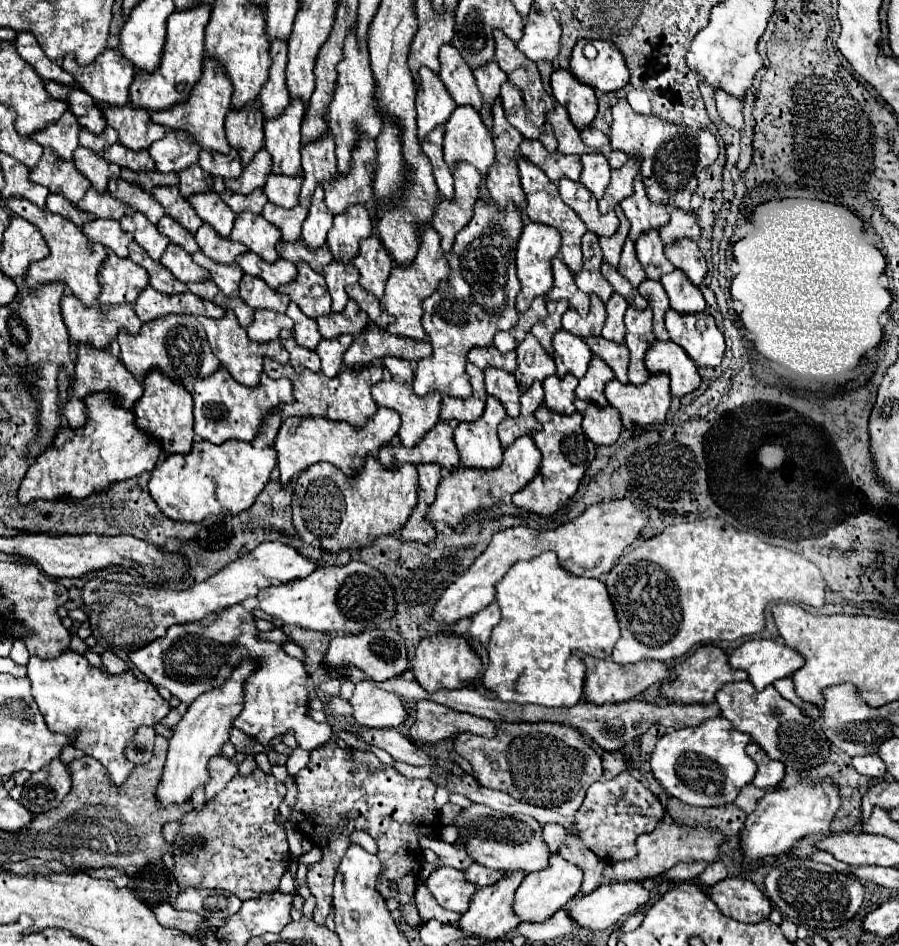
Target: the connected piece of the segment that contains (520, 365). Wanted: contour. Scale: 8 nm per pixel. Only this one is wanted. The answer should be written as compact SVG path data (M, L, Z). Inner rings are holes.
M527 334L527 338L517 346L517 382L521 392L525 392L535 380L545 380L547 376L555 374L555 362L553 358L543 350L539 340L533 334Z

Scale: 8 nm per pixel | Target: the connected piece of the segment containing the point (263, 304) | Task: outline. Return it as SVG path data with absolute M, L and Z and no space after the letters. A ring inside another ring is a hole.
M245 274L239 284L239 296L251 306L251 308L269 308L275 312L285 312L289 298L285 294L279 294L277 290L271 290L261 278L251 278Z

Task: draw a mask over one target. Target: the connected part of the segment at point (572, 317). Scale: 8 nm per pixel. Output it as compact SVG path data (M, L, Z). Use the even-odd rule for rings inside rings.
M591 296L591 310L587 318L581 318L577 310L567 310L563 314L563 328L575 336L601 336L601 328L605 324L605 304L599 296Z

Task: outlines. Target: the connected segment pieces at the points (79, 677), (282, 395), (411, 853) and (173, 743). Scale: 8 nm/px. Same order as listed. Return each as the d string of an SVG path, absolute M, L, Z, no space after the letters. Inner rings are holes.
M65 650L57 658L47 660L31 656L27 664L27 676L31 680L33 698L47 726L53 732L77 732L73 746L83 750L87 756L97 758L107 768L109 778L115 784L121 784L135 768L123 756L127 740L133 738L139 726L155 726L171 710L169 702L159 696L155 686L137 680L133 672L121 676L107 674L91 666L85 656L73 650Z
M219 368L215 374L201 378L193 386L193 400L195 400L195 434L203 440L213 444L223 444L229 438L255 438L261 420L267 412L277 408L281 402L291 402L291 380L289 378L269 378L261 372L261 380L255 388L247 388L239 384L227 368Z
M335 742L325 748L311 752L309 764L295 776L299 796L293 806L291 822L309 838L315 846L323 848L323 860L309 866L307 884L311 894L317 898L315 922L325 924L331 910L331 890L333 876L349 848L349 834L353 830L365 830L373 836L379 846L379 860L383 872L379 876L377 890L385 900L397 898L401 902L403 918L407 924L417 926L421 918L415 908L413 892L415 880L423 864L423 854L417 840L421 836L437 836L441 832L439 818L433 810L433 794L437 790L431 780L409 780L395 772L391 766L383 764L375 754L361 752L355 748L341 750ZM395 882L395 886L391 886Z
M247 658L239 666L235 666L235 672L231 672L231 676L225 680L223 686L217 686L215 690L201 694L189 706L181 722L175 726L173 736L169 740L167 762L163 768L163 782L157 788L157 798L163 806L183 804L197 786L209 782L207 764L213 756L221 754L221 746L229 740L233 718L243 710L243 686L245 680L251 676L251 672L255 672L255 662Z

